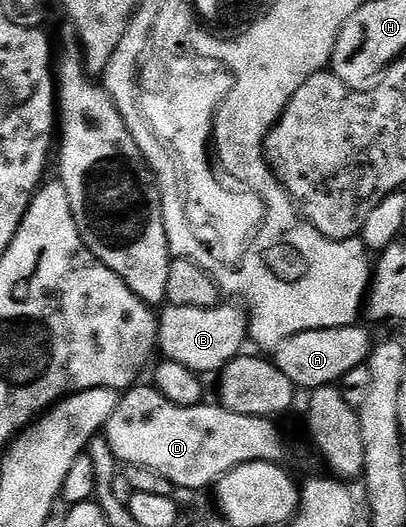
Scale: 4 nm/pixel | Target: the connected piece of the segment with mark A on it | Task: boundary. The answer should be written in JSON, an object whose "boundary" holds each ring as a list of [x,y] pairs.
{"boundary":[[[362,324],[309,330],[281,342],[272,361],[280,368],[280,372],[284,372],[284,376],[288,376],[288,380],[292,380],[296,388],[302,389],[303,386],[306,392],[313,392],[321,386],[341,383],[342,378],[352,372],[352,368],[367,365],[375,345],[375,339],[370,339],[369,332]]]}

